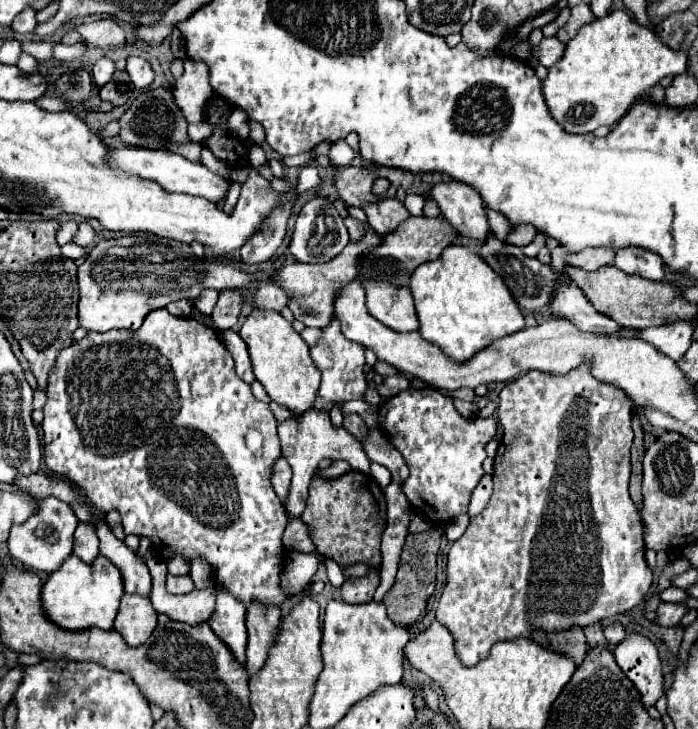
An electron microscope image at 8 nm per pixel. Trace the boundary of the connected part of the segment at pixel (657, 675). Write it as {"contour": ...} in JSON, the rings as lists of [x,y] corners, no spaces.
{"contour":[[[631,632],[625,636],[623,642],[615,646],[613,654],[625,676],[641,692],[645,708],[655,704],[657,698],[663,694],[663,672],[653,640],[639,632]]]}

